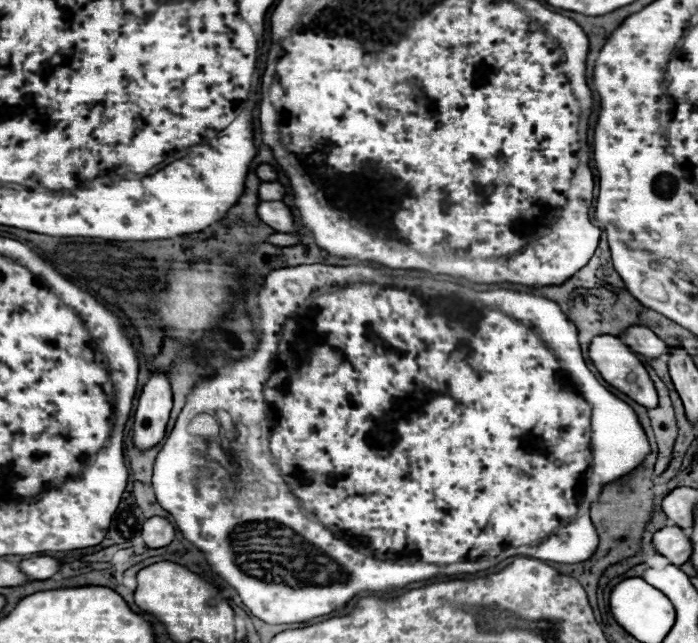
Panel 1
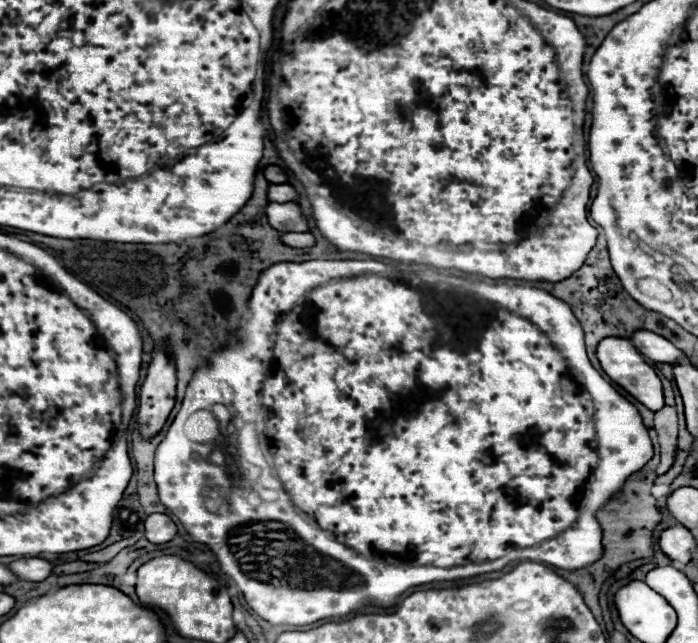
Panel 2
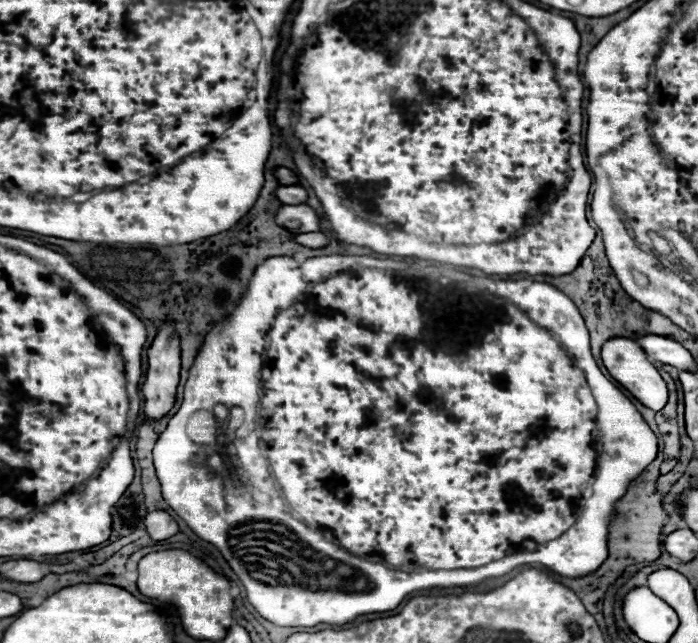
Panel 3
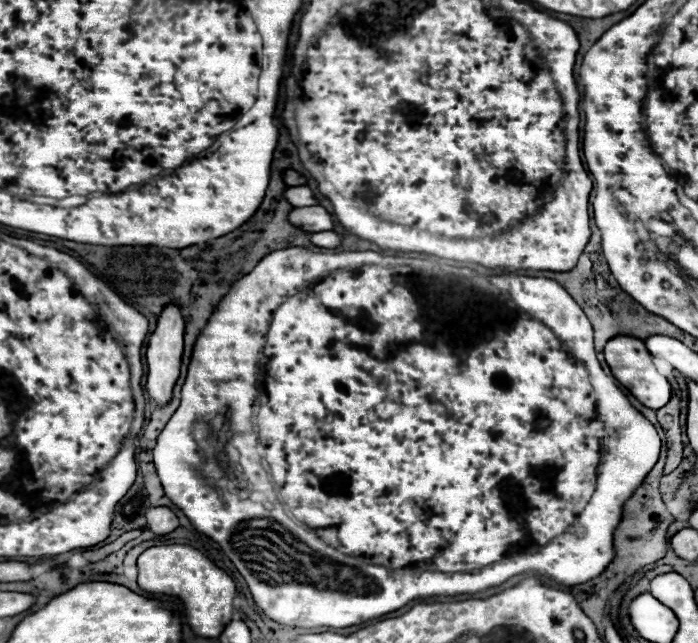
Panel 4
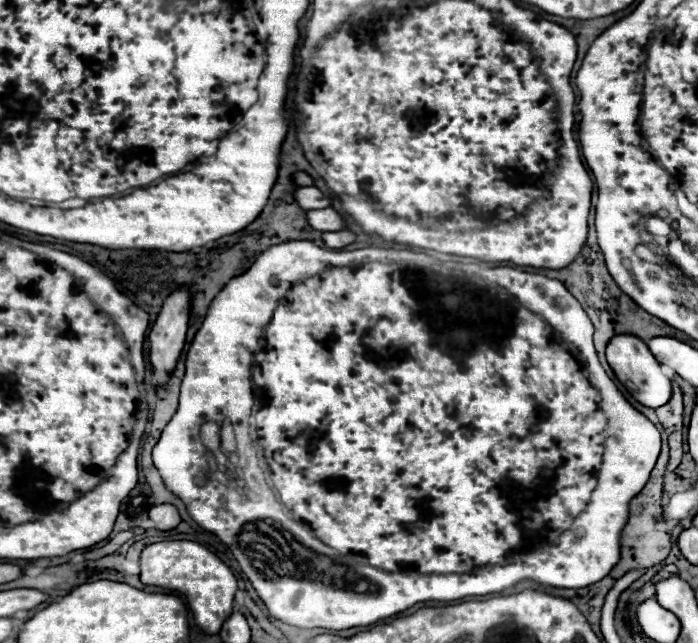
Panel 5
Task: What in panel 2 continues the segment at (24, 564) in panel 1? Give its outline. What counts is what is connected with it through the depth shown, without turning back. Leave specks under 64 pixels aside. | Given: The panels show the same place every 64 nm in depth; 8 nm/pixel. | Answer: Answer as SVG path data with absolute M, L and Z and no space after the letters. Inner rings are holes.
M22 558L16 562L10 562L8 568L14 576L28 582L42 582L52 574L52 564L40 558Z

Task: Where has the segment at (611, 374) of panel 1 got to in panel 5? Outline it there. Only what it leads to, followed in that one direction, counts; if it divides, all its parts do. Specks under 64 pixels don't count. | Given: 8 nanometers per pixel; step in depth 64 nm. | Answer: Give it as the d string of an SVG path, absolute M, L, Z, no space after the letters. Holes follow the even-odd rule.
M614 336L614 340L610 340L610 344L606 346L606 360L608 360L610 368L614 370L616 378L644 406L660 408L662 404L666 404L670 400L670 392L672 392L670 378L662 374L660 364L656 362L656 358L648 350L648 346L642 340L638 340L636 336Z

